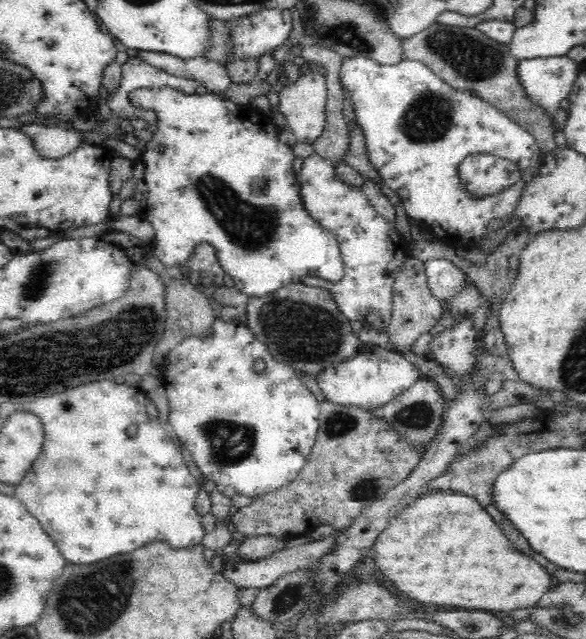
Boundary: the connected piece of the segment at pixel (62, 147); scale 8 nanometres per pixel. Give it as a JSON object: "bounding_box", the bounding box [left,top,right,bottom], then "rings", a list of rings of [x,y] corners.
{"bounding_box":[16,124,83,158],"rings":[[[23,124],[16,130],[27,133],[33,139],[33,148],[45,158],[61,158],[73,152],[83,137],[77,129],[67,130],[57,125]]]}

